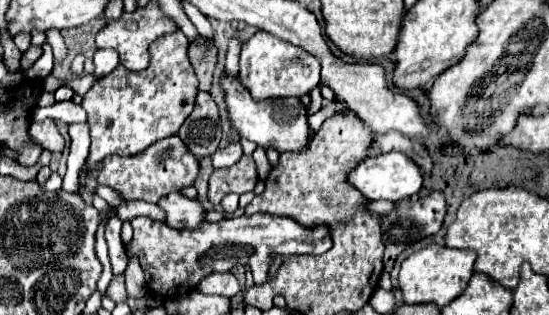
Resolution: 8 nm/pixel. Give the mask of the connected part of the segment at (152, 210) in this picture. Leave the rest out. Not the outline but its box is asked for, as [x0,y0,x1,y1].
[116,201,166,223]

